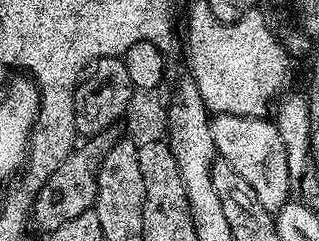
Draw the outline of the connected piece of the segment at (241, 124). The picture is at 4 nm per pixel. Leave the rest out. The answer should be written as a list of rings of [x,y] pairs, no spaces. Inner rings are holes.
[[[214,114],[210,119],[210,127],[217,157],[232,164],[232,168],[236,168],[236,172],[248,180],[248,185],[256,191],[256,197],[260,199],[260,204],[264,204],[264,208],[276,212],[283,204],[291,201],[292,179],[284,140],[280,140],[278,127],[269,117]]]

